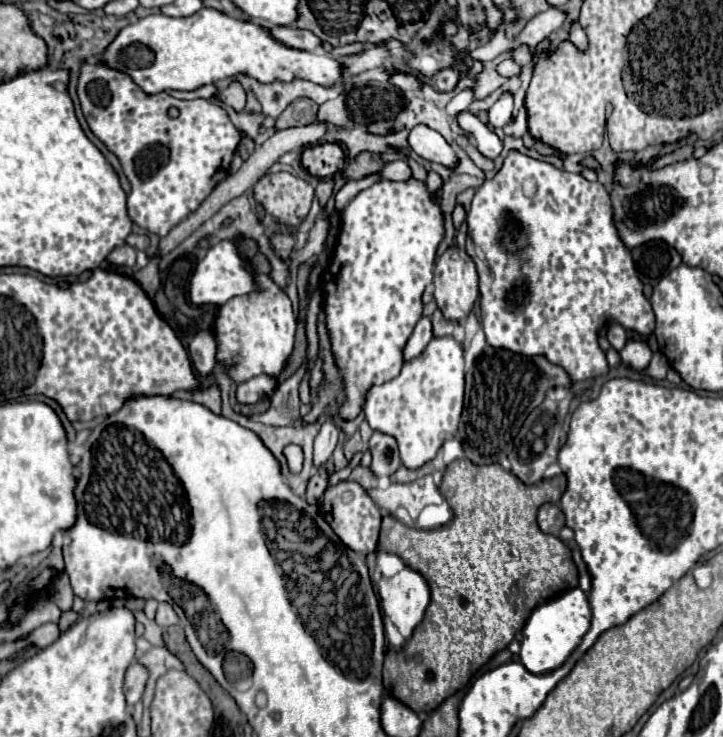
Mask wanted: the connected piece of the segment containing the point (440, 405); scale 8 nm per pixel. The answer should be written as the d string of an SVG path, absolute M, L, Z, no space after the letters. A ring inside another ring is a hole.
M452 336L432 338L432 342L424 348L424 352L414 358L412 362L406 362L402 372L380 386L370 386L366 394L366 420L374 430L380 430L384 434L390 434L398 440L400 458L406 468L418 468L432 460L436 452L440 450L442 442L452 438L454 430L458 428L458 420L462 414L462 400L464 400L464 360L462 360L462 346L454 342Z

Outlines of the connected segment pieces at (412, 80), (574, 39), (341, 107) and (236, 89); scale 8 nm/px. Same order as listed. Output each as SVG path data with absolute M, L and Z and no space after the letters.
M408 72L390 74L390 82L396 84L398 88L402 88L402 90L412 90L412 92L420 92L422 90L422 82L416 76L408 74Z
M572 24L572 30L570 30L570 42L572 42L578 50L586 50L586 48L588 48L588 38L586 38L584 30L580 28L580 24Z
M340 94L336 100L328 100L320 106L318 110L318 120L322 122L328 122L332 126L348 126L350 120L348 120L348 112L346 112L346 100L344 100L344 94Z
M232 82L226 90L222 90L218 94L220 102L224 102L226 106L232 106L236 112L242 112L244 110L244 104L246 104L246 92L244 88L238 84L238 82Z

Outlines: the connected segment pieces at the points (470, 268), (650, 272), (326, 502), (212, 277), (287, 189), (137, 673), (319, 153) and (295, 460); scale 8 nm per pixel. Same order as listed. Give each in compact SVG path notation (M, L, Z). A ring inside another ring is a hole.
M450 246L434 264L434 300L440 312L444 314L444 318L462 324L472 312L478 294L478 274L472 258L464 252L464 248Z
M650 240L632 250L638 276L644 284L656 286L664 274L670 274L676 266L682 264L680 254L662 240Z
M342 480L334 486L328 486L324 496L322 496L320 510L322 510L322 516L326 518L326 522L336 532L336 536L348 548L356 550L362 556L368 556L368 554L376 552L378 536L380 536L380 520L382 520L380 508L376 506L376 502L372 502L372 498L368 498L368 492L358 482Z
M220 242L216 246L210 246L206 258L202 258L198 262L198 266L194 268L194 274L190 278L190 300L196 306L204 306L204 304L224 304L234 296L242 296L248 292L258 290L256 278L252 272L246 270L244 260L238 256L238 250L234 246L234 242Z
M276 172L262 176L254 184L254 198L278 224L298 230L312 208L314 186L309 180L288 172Z
M138 662L130 664L124 678L124 692L126 692L128 706L134 706L142 698L146 682L148 682L148 668Z
M320 142L316 146L308 146L303 151L301 162L303 167L318 178L332 177L344 168L346 154L336 142Z
M290 444L290 446L284 448L284 454L286 454L286 458L288 458L290 470L292 470L294 474L298 474L298 472L302 470L302 450L300 450L300 446Z

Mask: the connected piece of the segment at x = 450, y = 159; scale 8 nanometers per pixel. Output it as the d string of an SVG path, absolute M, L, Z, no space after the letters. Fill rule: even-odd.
M424 124L416 126L410 132L408 142L410 142L410 148L428 162L438 162L438 164L444 164L448 168L454 168L458 162L454 150L446 144L446 140L438 132L430 130Z

